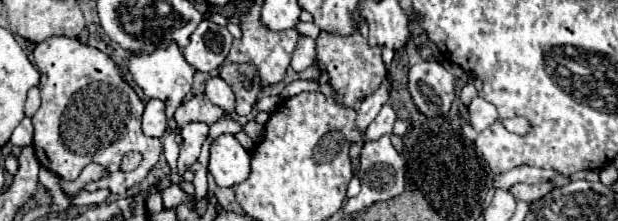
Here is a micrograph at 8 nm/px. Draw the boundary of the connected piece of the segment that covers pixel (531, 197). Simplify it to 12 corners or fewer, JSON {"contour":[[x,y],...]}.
{"contour":[[553,182],[515,184],[511,194],[527,204],[555,188]]}

